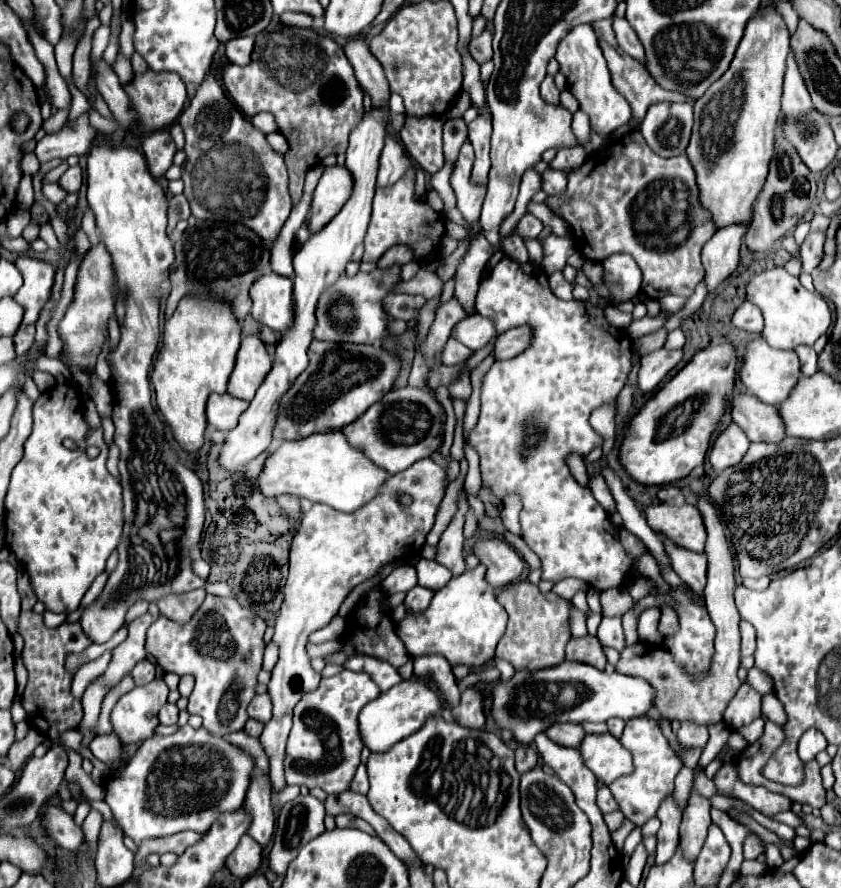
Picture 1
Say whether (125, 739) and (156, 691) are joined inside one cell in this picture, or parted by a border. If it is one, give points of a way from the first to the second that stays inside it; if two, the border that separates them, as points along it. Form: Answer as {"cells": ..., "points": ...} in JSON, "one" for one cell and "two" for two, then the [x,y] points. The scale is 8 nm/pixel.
{"cells":"one","points":[[136,722]]}

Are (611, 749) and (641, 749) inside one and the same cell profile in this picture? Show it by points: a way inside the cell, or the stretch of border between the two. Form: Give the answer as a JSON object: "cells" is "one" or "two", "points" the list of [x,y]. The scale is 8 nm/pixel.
{"cells":"two","points":[[609,786],[614,781],[617,781],[618,777],[623,777],[633,771],[631,753],[629,750],[624,749],[619,738]]}

